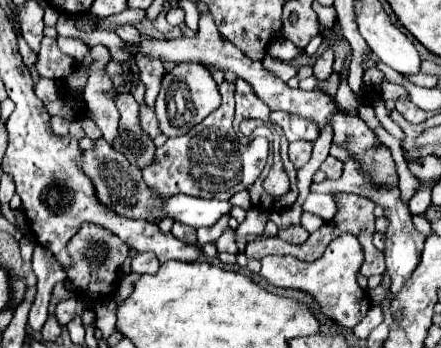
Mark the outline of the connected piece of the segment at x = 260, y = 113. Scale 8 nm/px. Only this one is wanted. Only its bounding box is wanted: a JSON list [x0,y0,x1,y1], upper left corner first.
[233,78,270,133]

